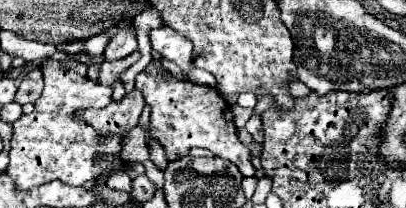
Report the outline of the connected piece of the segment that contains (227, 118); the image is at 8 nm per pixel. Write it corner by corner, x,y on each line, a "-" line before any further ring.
145,71
137,75
137,89
143,93
146,104
151,105
149,135
151,139
163,145
167,161
185,157
193,147
203,147
213,155
235,163
245,177
255,175
249,149
237,137
233,113
225,99
215,89
205,85
193,85
189,81
179,81
171,75
153,77
147,75

